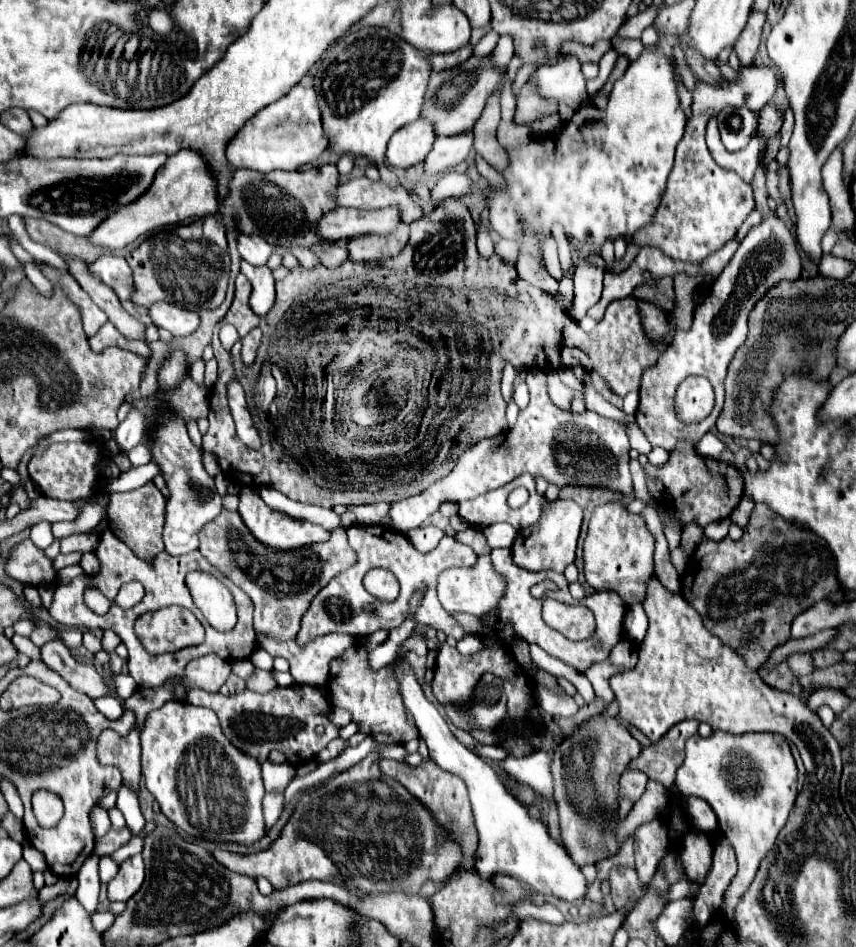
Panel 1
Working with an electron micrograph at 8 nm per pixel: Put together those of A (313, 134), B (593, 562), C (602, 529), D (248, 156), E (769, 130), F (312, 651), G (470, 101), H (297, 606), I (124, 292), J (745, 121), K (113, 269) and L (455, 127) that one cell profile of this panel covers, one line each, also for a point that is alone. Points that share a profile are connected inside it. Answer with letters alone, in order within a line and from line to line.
A D
B C
E
F
G L
H
I K
J

